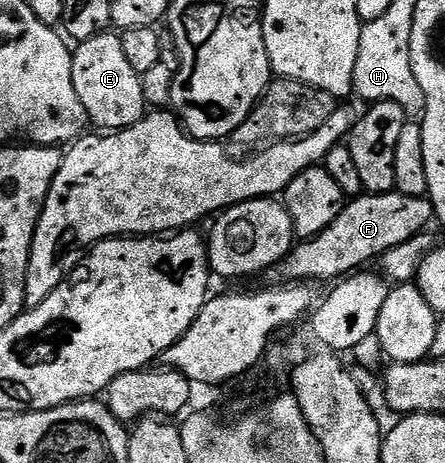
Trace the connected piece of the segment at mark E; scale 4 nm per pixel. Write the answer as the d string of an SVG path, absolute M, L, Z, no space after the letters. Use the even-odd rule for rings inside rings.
M117 33L97 34L92 40L79 42L73 47L72 84L76 84L76 96L84 104L87 119L94 122L99 131L127 130L147 113L148 107L142 91L142 79L124 57L124 44Z

